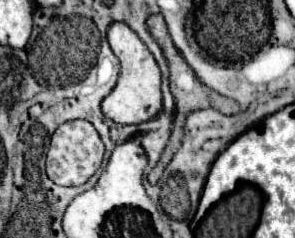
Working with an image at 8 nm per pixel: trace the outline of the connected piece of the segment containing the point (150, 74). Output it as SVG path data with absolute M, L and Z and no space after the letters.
M113 23L109 27L107 41L109 41L115 57L121 63L121 75L119 75L115 89L101 103L105 117L109 117L121 125L137 125L137 123L153 119L161 111L163 99L161 99L161 73L159 73L159 67L157 67L151 51L137 37L137 33L125 23Z

